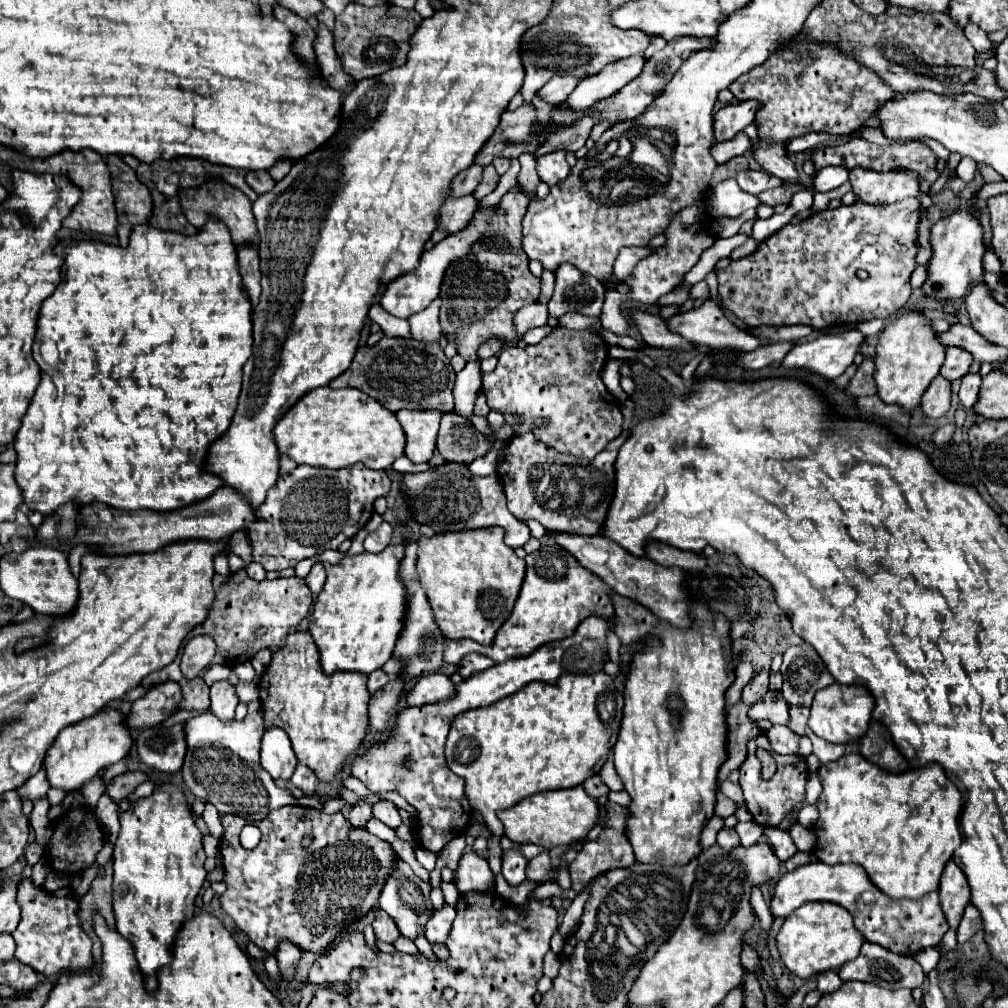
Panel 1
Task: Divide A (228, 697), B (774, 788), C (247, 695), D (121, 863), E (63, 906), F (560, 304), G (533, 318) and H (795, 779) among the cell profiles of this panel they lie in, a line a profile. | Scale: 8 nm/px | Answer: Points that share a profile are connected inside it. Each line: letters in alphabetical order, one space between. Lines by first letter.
A
B H
C
D
E
F
G

